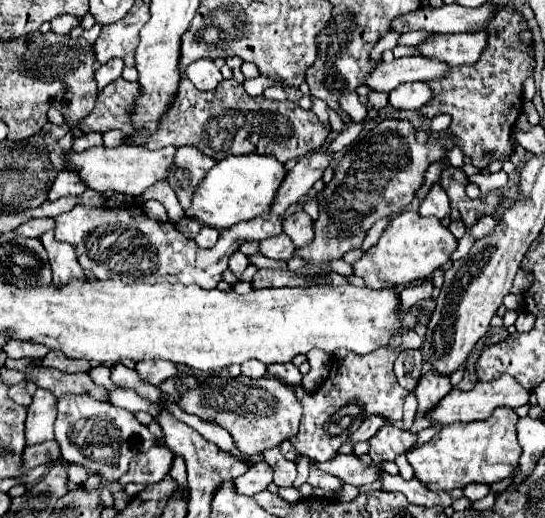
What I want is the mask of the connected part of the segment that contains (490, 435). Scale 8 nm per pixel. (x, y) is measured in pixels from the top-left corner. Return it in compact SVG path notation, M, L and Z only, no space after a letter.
M502 406L492 412L490 418L470 424L450 424L436 432L430 442L410 450L406 454L414 476L432 492L444 492L454 488L464 488L466 484L494 484L508 478L518 466L520 444L516 440L518 416L514 410Z

